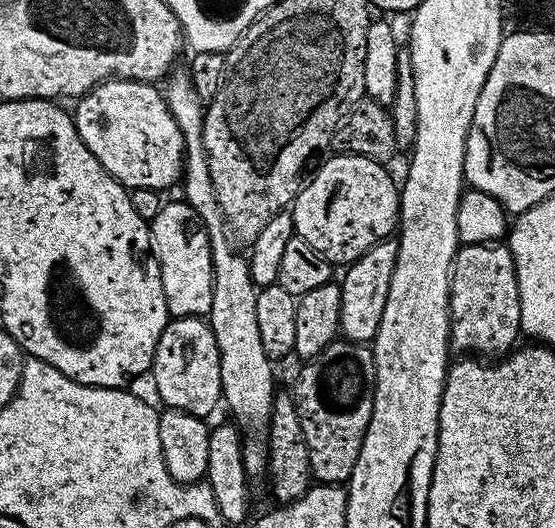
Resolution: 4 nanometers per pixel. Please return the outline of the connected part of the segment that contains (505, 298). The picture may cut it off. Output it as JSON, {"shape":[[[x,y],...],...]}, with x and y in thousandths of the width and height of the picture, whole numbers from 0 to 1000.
{"shape":[[[847,458],[832,464],[816,489],[816,508],[809,523],[811,657],[845,674],[908,674],[933,653],[932,638],[941,638],[941,633],[935,530],[928,515],[924,479],[917,475],[915,464],[886,458]]]}

